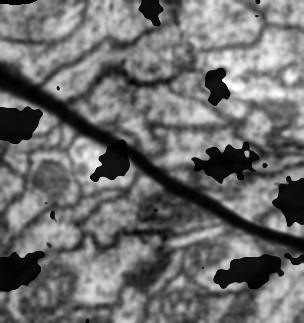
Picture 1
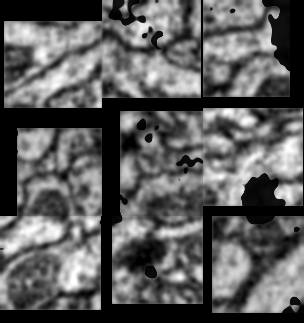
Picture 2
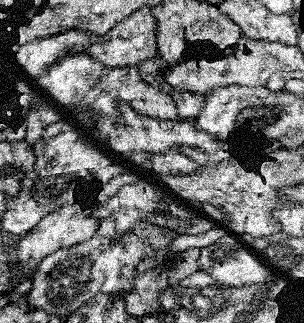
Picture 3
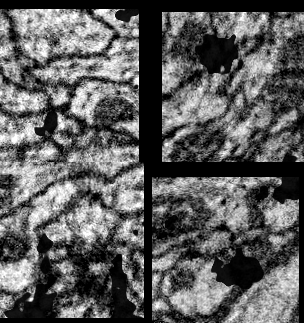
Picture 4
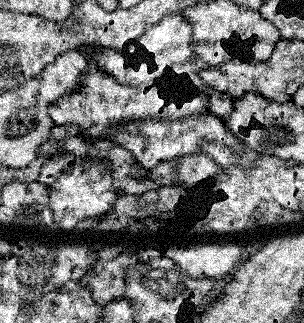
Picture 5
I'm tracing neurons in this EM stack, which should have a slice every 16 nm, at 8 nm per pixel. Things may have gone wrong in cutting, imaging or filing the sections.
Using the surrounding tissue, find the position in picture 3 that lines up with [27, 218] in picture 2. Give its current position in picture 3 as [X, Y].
[50, 219]

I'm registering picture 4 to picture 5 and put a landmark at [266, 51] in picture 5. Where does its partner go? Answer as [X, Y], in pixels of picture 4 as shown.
[100, 46]

